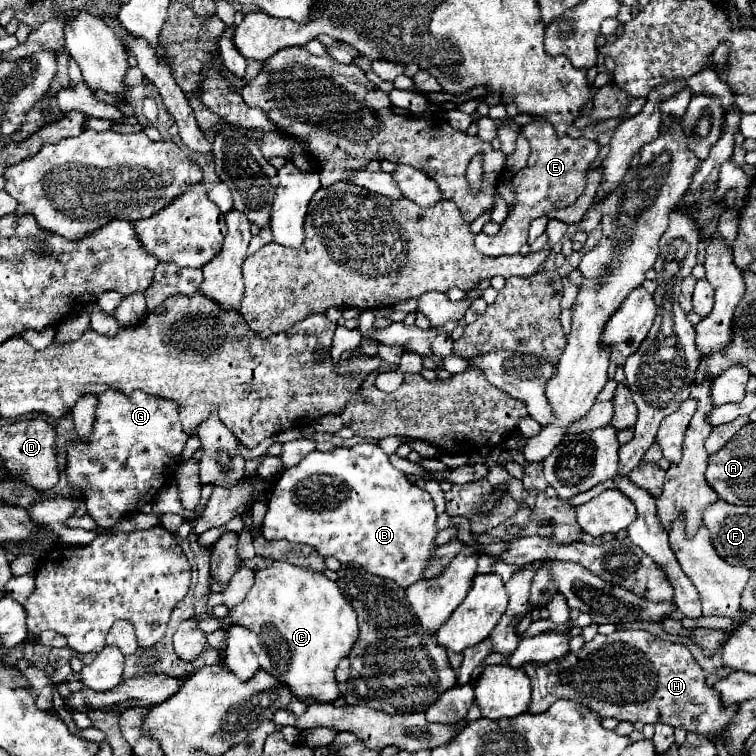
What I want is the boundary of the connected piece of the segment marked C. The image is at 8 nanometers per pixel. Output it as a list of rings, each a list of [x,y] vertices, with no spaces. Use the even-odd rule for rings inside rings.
[[[274,562],[272,566],[256,572],[252,590],[246,594],[242,604],[230,609],[226,618],[203,616],[198,627],[209,634],[221,624],[233,624],[235,621],[258,634],[262,644],[260,666],[290,686],[298,698],[312,696],[316,702],[332,702],[340,696],[334,670],[340,658],[348,656],[356,642],[358,626],[356,612],[342,596],[336,582],[310,568]]]

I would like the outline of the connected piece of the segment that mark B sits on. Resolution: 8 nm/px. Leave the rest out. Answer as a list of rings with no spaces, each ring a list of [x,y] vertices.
[[[362,442],[352,448],[334,448],[332,452],[314,450],[298,466],[284,470],[268,500],[262,534],[268,542],[304,542],[322,556],[336,556],[340,562],[356,562],[376,576],[394,580],[404,590],[424,578],[426,568],[438,552],[436,510],[430,494],[408,482],[406,474],[396,470],[380,446],[372,442]]]

